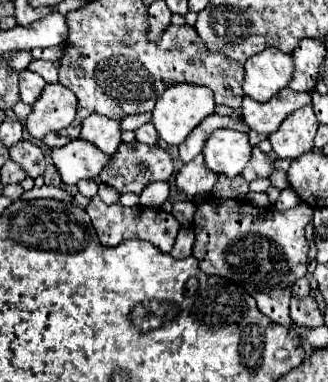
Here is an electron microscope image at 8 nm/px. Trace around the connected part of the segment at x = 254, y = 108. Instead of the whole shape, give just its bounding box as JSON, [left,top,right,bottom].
[242,87,312,135]

